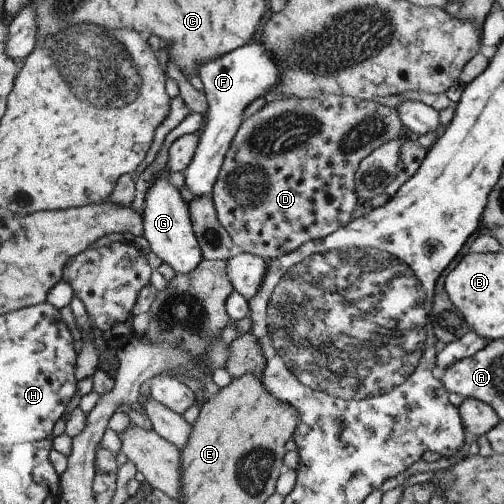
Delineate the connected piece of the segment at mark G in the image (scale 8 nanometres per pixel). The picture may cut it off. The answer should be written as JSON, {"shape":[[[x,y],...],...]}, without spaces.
{"shape":[[[162,168],[145,193],[141,236],[148,242],[150,252],[159,256],[159,260],[168,264],[175,274],[187,274],[196,268],[202,256],[192,230],[188,204],[181,198],[180,189],[168,182],[168,175],[169,170]]]}

